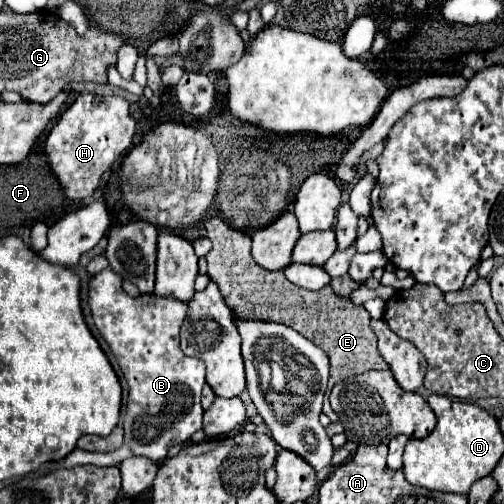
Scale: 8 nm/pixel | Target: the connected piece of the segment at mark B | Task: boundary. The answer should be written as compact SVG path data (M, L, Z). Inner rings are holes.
M105 268L103 272L95 274L89 280L87 302L91 308L93 324L99 330L99 334L103 336L103 340L109 344L113 356L119 362L119 368L121 368L125 380L127 380L127 386L129 386L127 412L125 412L125 420L123 420L125 442L121 448L115 448L105 454L89 454L89 452L75 448L67 458L49 462L49 464L41 466L37 472L33 470L31 474L27 474L27 478L39 478L57 468L73 468L73 466L87 466L87 464L119 466L119 462L123 462L125 458L131 458L131 456L145 456L153 462L161 462L161 460L165 460L171 446L187 442L193 432L201 430L201 418L203 418L201 390L205 386L205 364L199 358L187 358L179 348L179 328L185 320L187 304L177 302L175 298L161 298L157 294L141 294L141 296L133 298L123 292L121 278L111 268Z

